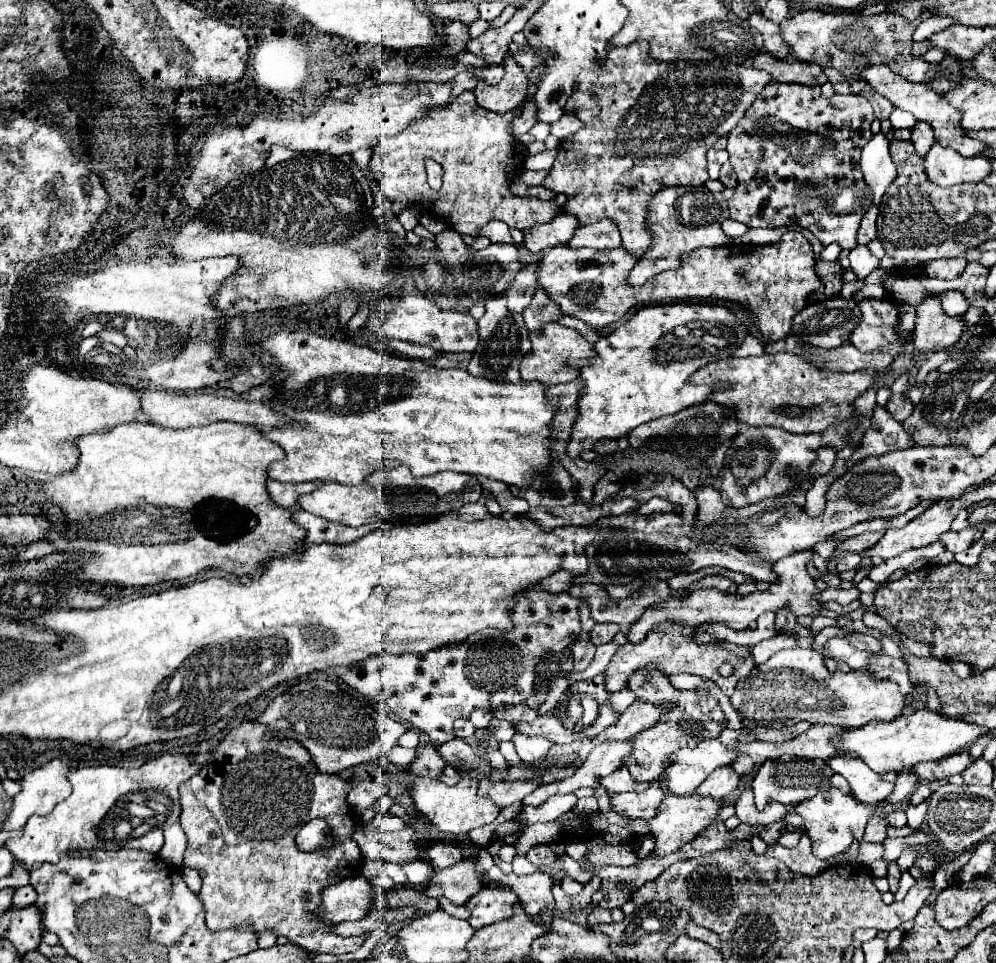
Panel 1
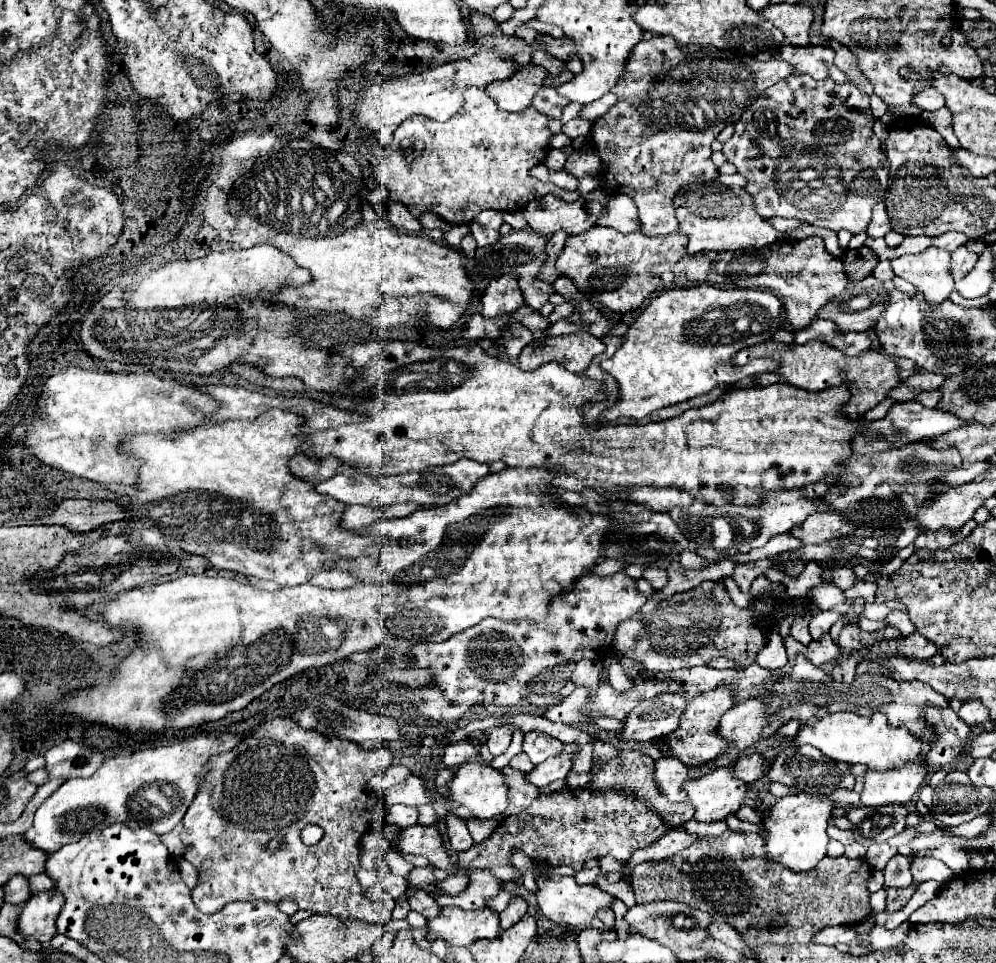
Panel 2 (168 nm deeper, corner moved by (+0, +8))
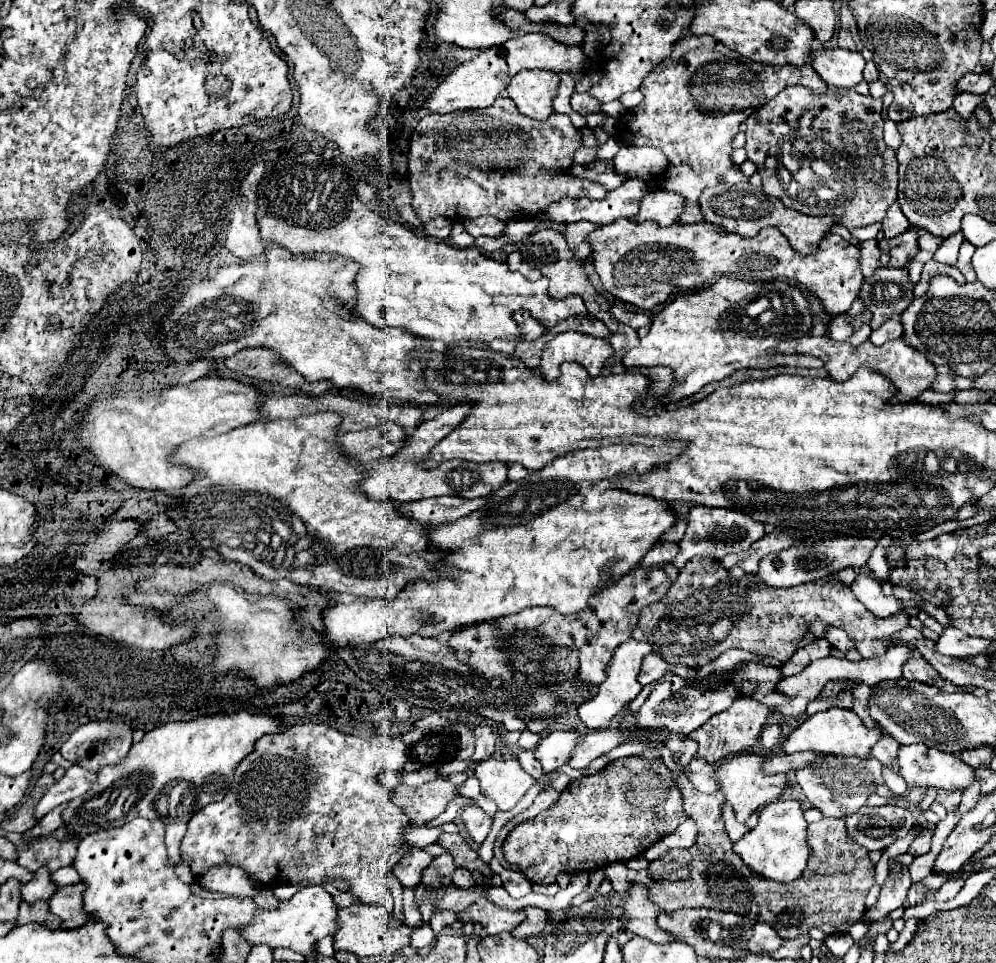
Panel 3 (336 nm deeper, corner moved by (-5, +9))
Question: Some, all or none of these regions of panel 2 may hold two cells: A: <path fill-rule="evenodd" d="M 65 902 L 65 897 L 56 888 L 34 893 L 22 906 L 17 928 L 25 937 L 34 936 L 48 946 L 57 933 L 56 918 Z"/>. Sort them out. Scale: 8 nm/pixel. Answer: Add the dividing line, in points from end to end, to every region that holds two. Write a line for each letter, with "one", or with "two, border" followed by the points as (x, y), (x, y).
A: one

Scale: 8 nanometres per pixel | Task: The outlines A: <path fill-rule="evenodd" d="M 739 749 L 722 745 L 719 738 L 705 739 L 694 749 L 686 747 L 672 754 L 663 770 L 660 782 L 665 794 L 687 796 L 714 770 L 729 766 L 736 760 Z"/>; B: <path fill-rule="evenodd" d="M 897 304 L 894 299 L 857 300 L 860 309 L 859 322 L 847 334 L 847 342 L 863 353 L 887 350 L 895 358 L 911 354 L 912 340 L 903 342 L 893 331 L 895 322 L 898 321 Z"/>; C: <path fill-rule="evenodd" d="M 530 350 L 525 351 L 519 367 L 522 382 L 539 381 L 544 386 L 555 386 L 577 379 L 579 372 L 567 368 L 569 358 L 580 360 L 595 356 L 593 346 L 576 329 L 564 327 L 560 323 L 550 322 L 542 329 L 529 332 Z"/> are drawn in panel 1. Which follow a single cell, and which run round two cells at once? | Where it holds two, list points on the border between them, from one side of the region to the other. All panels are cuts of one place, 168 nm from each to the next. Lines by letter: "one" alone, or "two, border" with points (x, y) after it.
A: one
B: one
C: one

